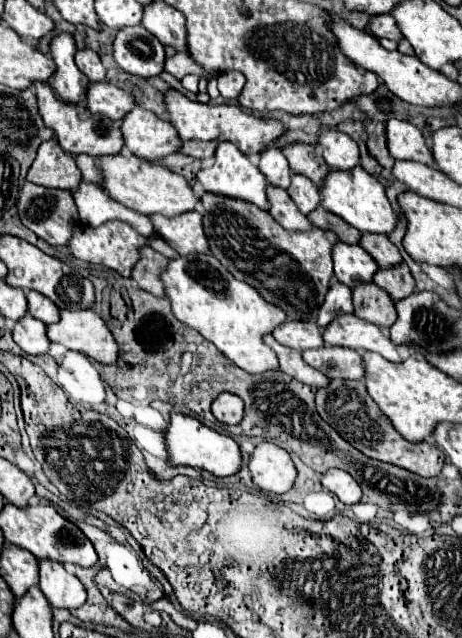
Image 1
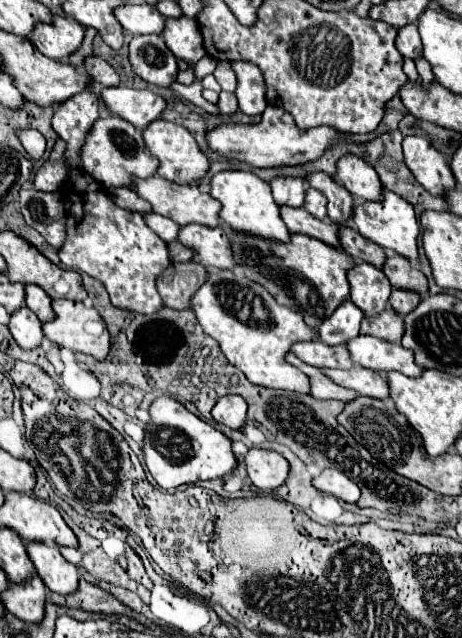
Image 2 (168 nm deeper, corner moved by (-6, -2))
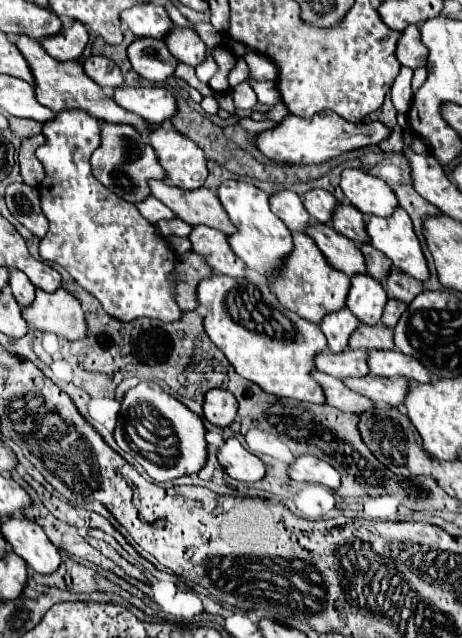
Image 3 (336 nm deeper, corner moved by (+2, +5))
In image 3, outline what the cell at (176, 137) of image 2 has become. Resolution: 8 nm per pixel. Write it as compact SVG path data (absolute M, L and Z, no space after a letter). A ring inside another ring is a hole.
M157 126L149 134L149 142L173 186L183 190L197 190L203 186L207 178L207 160L195 142L189 142L189 138L177 134L173 126Z

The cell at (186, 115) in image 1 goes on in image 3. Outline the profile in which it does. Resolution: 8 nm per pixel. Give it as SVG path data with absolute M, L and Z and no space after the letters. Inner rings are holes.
M321 112L309 120L299 118L299 116L287 116L277 128L259 134L255 144L271 160L291 162L291 164L321 164L321 162L329 162L331 158L335 158L343 152L379 144L379 142L387 140L391 136L391 132L393 130L379 120L353 124L333 112Z

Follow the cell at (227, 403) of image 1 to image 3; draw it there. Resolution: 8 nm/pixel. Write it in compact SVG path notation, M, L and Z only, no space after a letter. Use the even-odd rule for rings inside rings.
M209 390L203 402L203 416L215 426L231 426L237 414L237 400L227 390Z

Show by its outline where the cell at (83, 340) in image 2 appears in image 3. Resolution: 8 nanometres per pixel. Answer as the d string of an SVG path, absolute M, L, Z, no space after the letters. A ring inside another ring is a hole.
M37 288L33 304L21 308L21 316L41 332L53 332L67 340L85 338L87 326L81 304L63 288L51 294Z

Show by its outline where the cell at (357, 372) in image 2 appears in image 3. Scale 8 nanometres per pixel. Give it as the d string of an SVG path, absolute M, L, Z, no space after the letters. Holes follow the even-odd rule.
M365 376L365 378L347 378L343 380L349 388L357 390L359 394L367 396L377 404L389 404L399 408L409 392L409 382L405 378L381 378L381 376Z

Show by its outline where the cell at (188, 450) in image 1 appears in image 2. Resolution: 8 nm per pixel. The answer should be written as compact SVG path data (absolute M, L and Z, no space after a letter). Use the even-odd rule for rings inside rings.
M159 397L153 401L151 425L147 427L143 451L147 469L163 489L177 489L201 479L219 479L237 469L237 457L231 449L231 439L209 423L201 421L171 397Z

